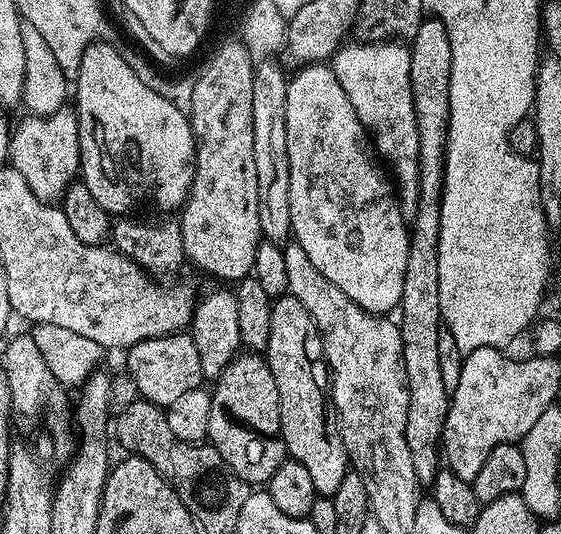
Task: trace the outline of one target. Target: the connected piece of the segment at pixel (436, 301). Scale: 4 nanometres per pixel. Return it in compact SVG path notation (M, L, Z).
M423 19L409 41L412 102L420 138L418 151L418 203L409 225L408 266L404 266L404 290L400 313L404 374L408 378L408 448L419 485L433 485L442 464L442 431L450 409L450 394L444 390L439 363L439 339L444 325L440 310L440 262L438 235L442 213L442 176L446 173L446 130L450 127L450 75L452 48L444 22Z

